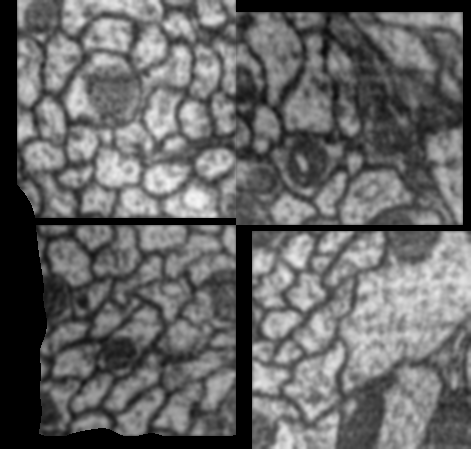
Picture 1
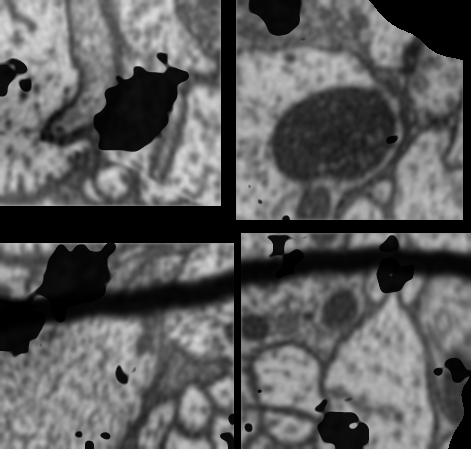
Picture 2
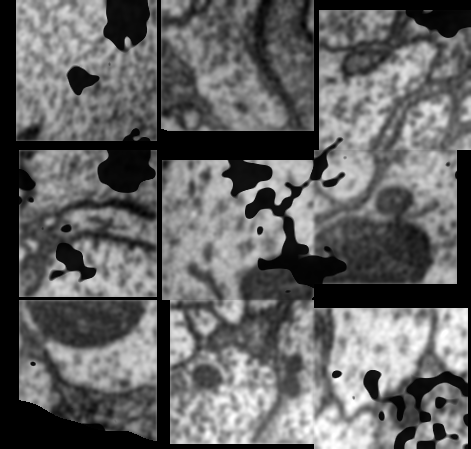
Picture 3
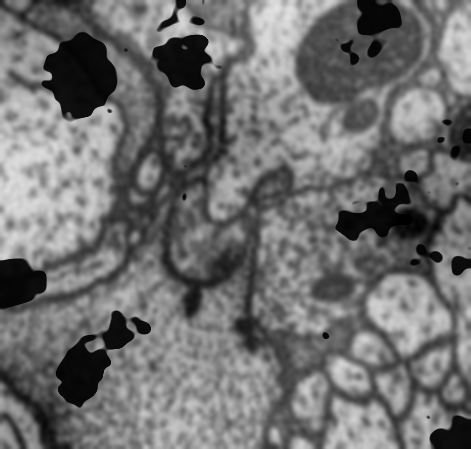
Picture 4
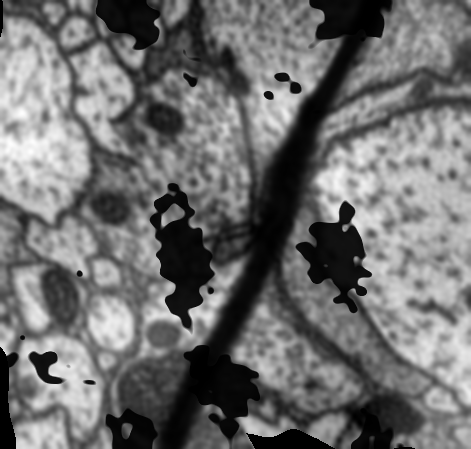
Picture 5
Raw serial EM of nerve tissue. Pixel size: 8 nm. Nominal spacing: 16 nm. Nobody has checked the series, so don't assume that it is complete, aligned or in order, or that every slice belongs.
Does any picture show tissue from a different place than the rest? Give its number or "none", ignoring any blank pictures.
1

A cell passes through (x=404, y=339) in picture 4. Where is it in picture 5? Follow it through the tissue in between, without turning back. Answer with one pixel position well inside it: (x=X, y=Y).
(x=100, y=86)

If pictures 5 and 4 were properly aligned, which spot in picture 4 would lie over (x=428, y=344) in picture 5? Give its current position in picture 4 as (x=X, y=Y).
(x=32, y=53)

